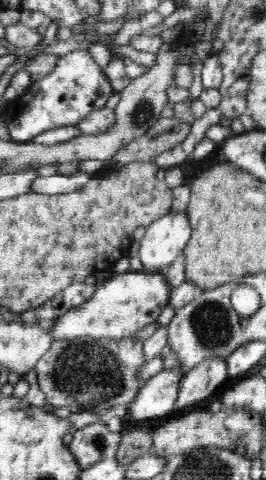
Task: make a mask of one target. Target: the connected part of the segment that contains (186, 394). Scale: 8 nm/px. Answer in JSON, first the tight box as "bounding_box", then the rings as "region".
{"bounding_box":[175,357,228,412],"region":[[[208,357],[200,361],[199,367],[192,369],[181,380],[180,391],[175,403],[175,412],[187,410],[190,405],[204,401],[224,383],[228,381],[227,359]]]}

